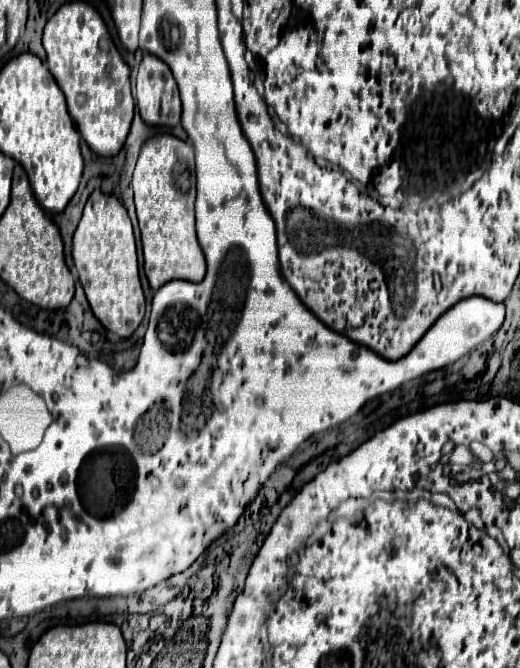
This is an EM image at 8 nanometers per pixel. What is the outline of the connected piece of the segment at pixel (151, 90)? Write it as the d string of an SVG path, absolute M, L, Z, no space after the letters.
M144 53L136 77L136 105L148 125L176 125L180 97L170 67L156 55Z

